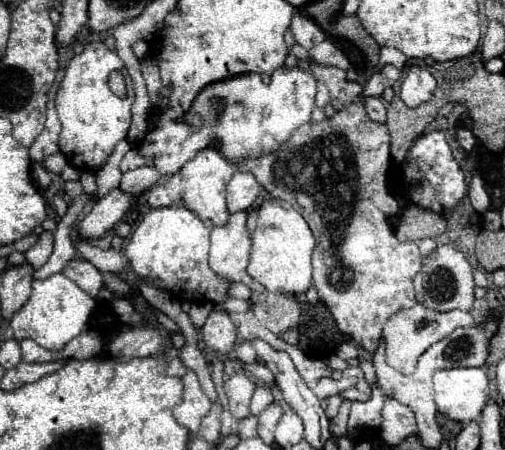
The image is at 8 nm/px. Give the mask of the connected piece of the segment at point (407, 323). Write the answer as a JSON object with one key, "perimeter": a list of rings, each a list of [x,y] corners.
{"perimeter":[[[415,304],[413,308],[399,310],[383,326],[383,344],[385,344],[387,364],[391,368],[403,372],[403,374],[413,374],[419,356],[429,346],[433,346],[435,342],[439,342],[445,336],[449,336],[455,328],[469,326],[469,324],[471,324],[471,316],[469,316],[469,312],[463,312],[463,310],[437,312],[437,310],[427,310],[423,304]]]}

